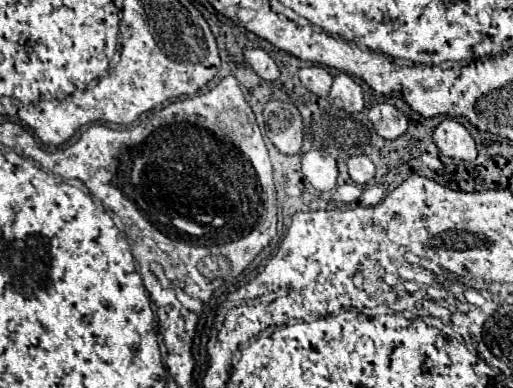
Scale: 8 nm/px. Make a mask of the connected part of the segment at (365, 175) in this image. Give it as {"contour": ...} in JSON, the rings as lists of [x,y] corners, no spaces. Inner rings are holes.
{"contour":[[[352,155],[348,159],[348,173],[350,173],[354,183],[366,185],[366,183],[370,183],[374,179],[376,167],[374,167],[374,163],[366,155]]]}

